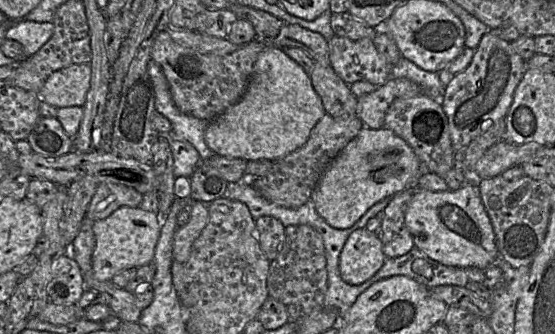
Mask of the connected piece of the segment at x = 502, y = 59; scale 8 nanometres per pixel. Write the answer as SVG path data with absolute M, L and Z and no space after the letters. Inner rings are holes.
M489 30L475 49L470 65L452 77L445 86L440 105L447 117L454 152L468 146L495 122L504 119L512 104L514 92L526 70L525 62L507 42Z

